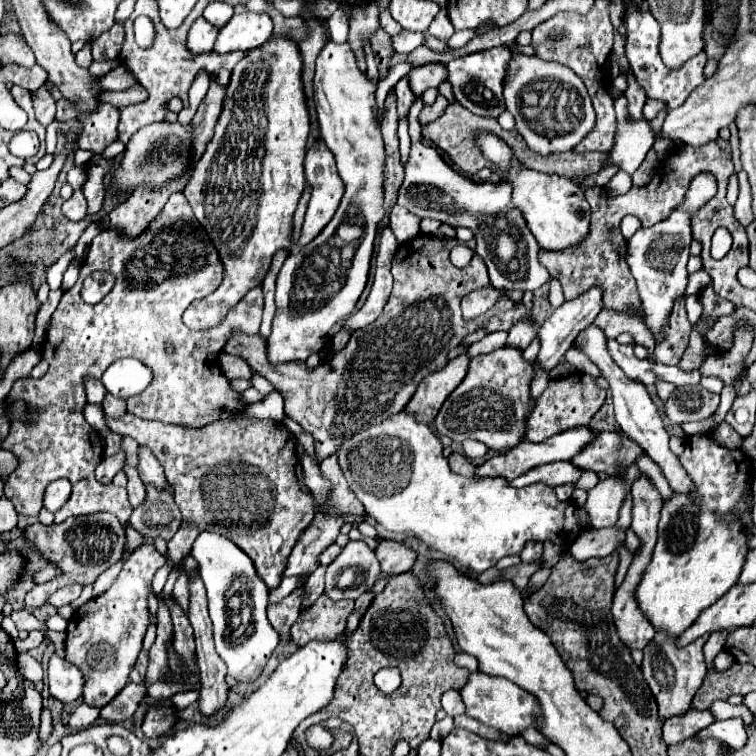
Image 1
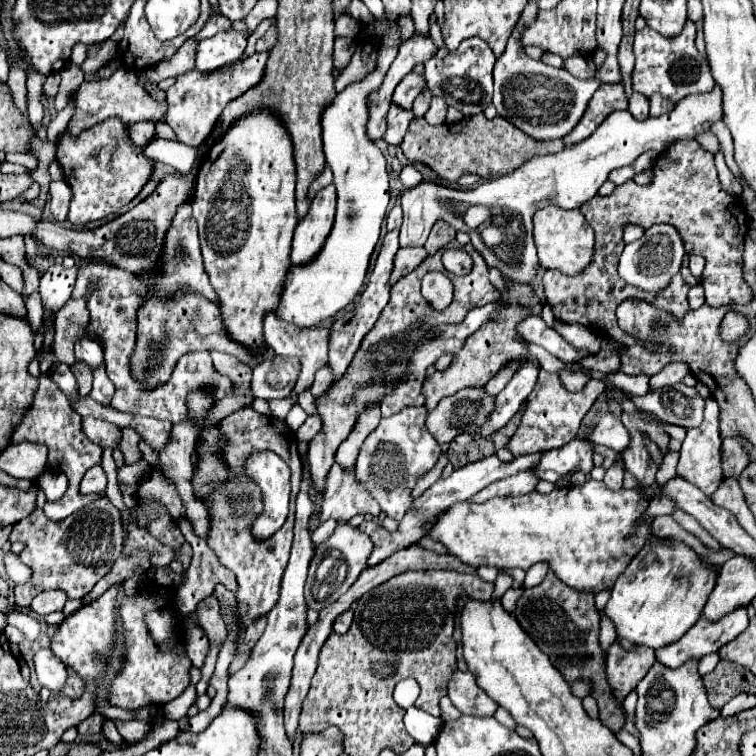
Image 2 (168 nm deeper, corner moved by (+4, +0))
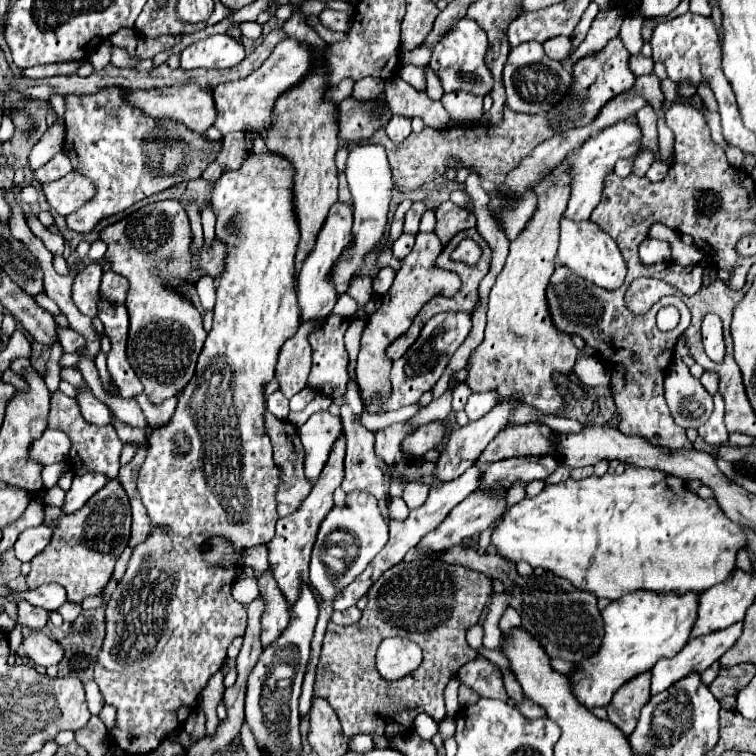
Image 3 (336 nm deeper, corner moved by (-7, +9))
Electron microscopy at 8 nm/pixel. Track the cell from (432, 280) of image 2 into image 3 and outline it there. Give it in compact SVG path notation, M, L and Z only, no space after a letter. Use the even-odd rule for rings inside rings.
M416 234L416 244L414 250L402 260L400 272L394 278L394 284L390 286L388 294L384 296L382 306L368 318L368 324L362 332L362 344L360 344L360 354L356 362L356 376L358 376L358 386L364 398L364 410L370 414L384 414L380 406L380 398L390 398L390 368L392 362L386 358L384 350L398 338L402 336L408 326L412 324L414 314L434 296L442 294L446 298L454 298L456 292L460 290L462 282L455 272L436 268L436 256L442 250L442 242L438 240L436 234Z

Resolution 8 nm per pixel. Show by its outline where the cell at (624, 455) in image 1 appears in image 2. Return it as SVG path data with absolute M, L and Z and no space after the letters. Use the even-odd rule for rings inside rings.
M573 439L561 449L543 453L539 457L537 467L533 467L533 471L537 471L537 477L541 481L551 481L551 483L559 481L561 477L565 477L577 469L591 473L591 469L593 469L593 451L591 449L593 449L593 445L589 441Z

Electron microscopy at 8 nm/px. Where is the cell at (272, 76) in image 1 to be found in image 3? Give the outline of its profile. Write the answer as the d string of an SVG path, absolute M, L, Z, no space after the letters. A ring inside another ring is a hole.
M250 152L248 158L242 162L242 166L238 170L230 170L224 172L212 188L212 212L216 214L216 238L224 244L226 248L226 256L224 256L224 272L220 276L218 288L216 288L216 306L214 306L214 324L212 330L208 332L206 344L200 352L198 358L198 366L196 372L192 376L192 380L188 382L188 386L184 388L180 400L178 400L178 408L176 414L172 416L170 424L154 430L148 438L148 454L146 460L140 468L140 476L138 476L138 492L142 496L142 502L148 510L148 516L152 520L152 524L156 526L154 532L150 534L150 538L142 544L138 544L134 548L134 554L128 562L128 570L124 574L124 578L118 582L118 588L114 590L108 608L106 608L106 640L102 644L102 650L98 654L98 662L94 666L94 682L98 684L106 704L112 704L118 708L118 720L116 720L116 728L110 730L110 740L112 744L120 746L126 754L144 754L148 750L154 750L160 742L160 738L166 738L168 732L182 728L182 724L186 722L188 714L198 706L198 696L202 692L202 688L206 686L208 678L220 670L220 666L224 664L226 658L226 650L232 644L232 640L236 636L242 636L246 630L246 610L242 604L238 604L232 594L230 588L236 580L236 570L232 568L230 560L222 560L214 566L206 564L202 560L202 544L204 540L208 540L210 536L226 536L228 540L234 542L236 548L246 548L246 546L254 546L254 544L262 544L262 542L270 542L274 538L274 528L276 528L276 520L278 520L278 486L282 484L282 468L276 466L274 462L274 452L272 452L272 444L268 434L264 434L264 422L262 422L262 414L266 410L266 400L264 400L264 384L270 382L274 378L274 366L276 366L276 358L278 352L282 348L282 344L292 338L300 326L300 306L298 306L298 294L296 294L296 270L294 270L294 256L296 256L296 248L300 242L300 226L298 226L298 218L296 218L296 206L294 206L294 166L288 158L274 154L274 152L264 152L264 154L254 154ZM176 434L186 434L190 438L190 452L188 454L178 454L176 452L176 442L174 436ZM168 526L170 530L164 532L162 528Z

